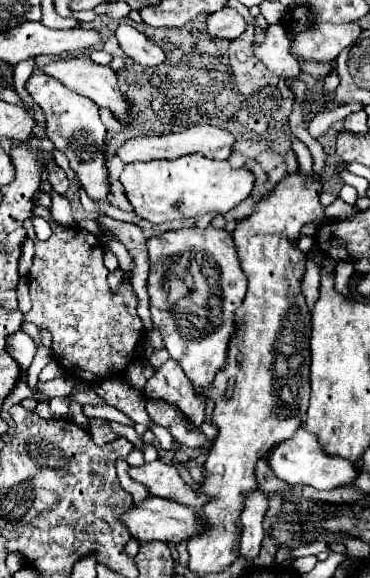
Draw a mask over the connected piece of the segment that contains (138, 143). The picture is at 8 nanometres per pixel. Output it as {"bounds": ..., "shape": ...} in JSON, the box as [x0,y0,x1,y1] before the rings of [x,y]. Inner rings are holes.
{"bounds":[117,124,233,162],"shape":[[[201,124],[201,126],[193,126],[187,128],[183,132],[177,134],[167,134],[167,136],[137,136],[131,140],[125,140],[121,144],[121,148],[117,150],[117,156],[121,162],[149,162],[149,160],[159,160],[159,158],[181,158],[187,154],[203,154],[207,158],[215,158],[215,160],[227,160],[231,156],[231,146],[233,146],[233,136],[227,130],[221,130],[217,126],[211,124]]]}

